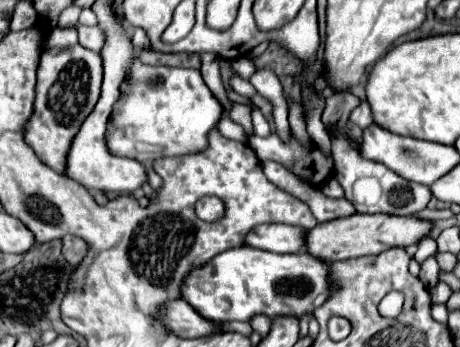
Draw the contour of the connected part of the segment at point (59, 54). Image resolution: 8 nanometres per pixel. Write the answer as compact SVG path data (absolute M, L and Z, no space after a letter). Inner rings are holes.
M80 44L72 48L48 48L40 56L36 72L36 100L32 120L24 126L24 140L36 156L56 172L64 172L70 140L94 110L102 86L102 56Z

